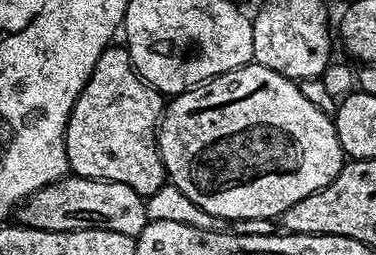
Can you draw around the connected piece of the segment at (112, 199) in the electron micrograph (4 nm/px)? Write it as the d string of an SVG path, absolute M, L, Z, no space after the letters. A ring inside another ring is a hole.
M67 176L40 188L16 210L21 225L37 230L107 230L134 238L148 221L143 195L128 184Z

